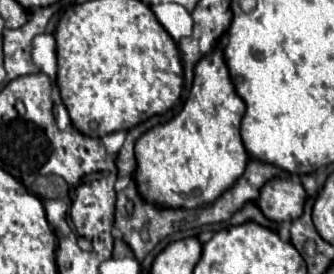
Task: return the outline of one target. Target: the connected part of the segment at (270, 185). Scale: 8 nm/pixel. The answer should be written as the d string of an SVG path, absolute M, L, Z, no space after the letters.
M274 178L274 182L266 182L262 194L258 198L258 208L272 222L296 220L304 212L306 192L300 182Z

